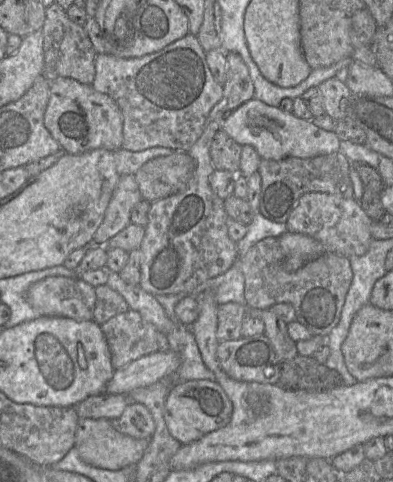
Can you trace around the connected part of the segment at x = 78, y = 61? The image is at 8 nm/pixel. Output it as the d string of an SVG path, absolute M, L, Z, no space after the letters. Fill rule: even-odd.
M54 2L46 8L45 22L41 32L44 55L42 76L48 81L72 78L82 84L91 85L95 78L97 53L84 27L72 22L66 11Z

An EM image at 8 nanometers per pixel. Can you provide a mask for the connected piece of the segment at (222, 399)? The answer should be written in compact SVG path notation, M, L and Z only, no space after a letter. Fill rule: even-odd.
M191 380L179 382L171 388L165 402L164 420L171 436L186 445L227 426L232 412L232 402L217 382Z

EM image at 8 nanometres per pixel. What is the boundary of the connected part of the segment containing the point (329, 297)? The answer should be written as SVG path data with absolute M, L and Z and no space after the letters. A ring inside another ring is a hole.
M268 237L253 245L240 259L240 267L245 277L244 296L249 308L265 310L279 303L291 304L295 311L296 321L305 326L313 336L327 337L338 324L353 277L349 258L336 253L324 253L296 271L287 271L284 266L284 254L277 237Z

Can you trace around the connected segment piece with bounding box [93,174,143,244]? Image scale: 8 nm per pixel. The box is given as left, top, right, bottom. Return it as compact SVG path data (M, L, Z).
M135 174L121 175L113 191L104 219L94 233L94 244L106 242L131 223L131 210L143 200Z

